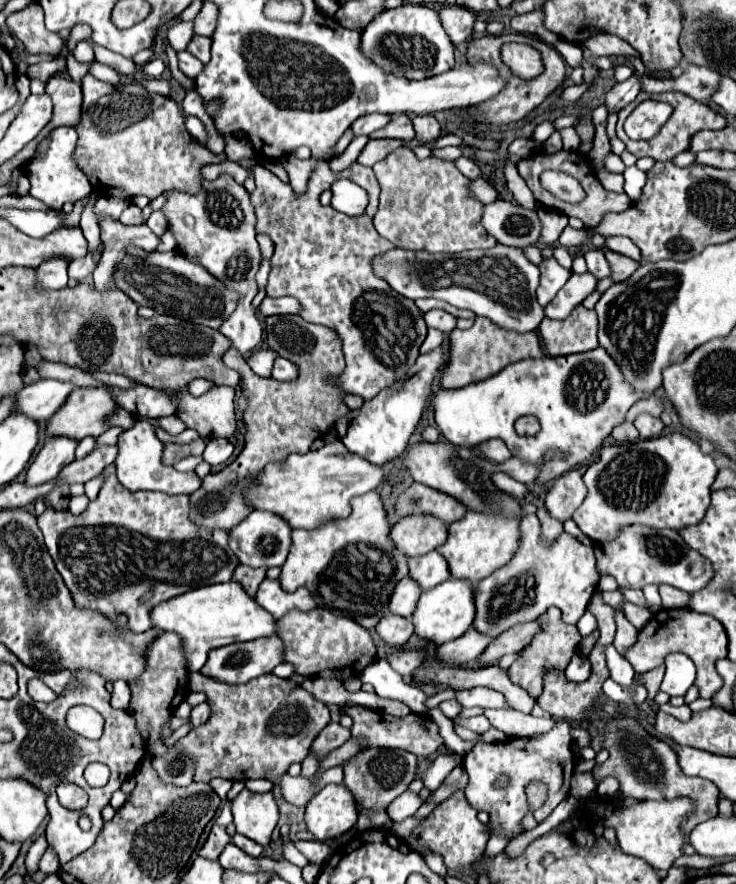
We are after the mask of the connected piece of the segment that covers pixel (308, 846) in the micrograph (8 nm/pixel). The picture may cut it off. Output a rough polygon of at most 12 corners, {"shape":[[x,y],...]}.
{"shape":[[296,840],[294,844],[308,862],[322,866],[332,854],[318,840]]}

